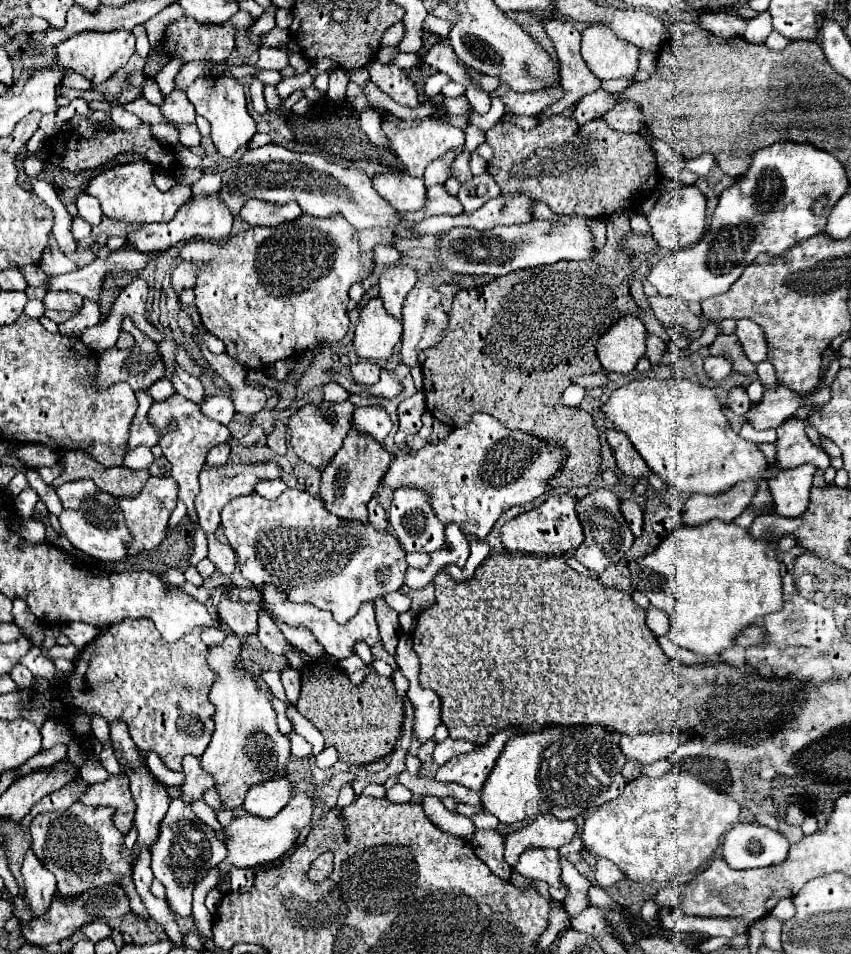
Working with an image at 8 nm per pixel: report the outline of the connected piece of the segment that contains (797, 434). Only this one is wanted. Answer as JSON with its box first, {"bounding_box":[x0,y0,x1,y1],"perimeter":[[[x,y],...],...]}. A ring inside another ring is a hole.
{"bounding_box":[762,419,830,483],"perimeter":[[[788,419],[776,429],[776,435],[778,439],[774,463],[768,463],[766,473],[762,477],[766,483],[776,477],[776,473],[798,467],[800,459],[808,459],[808,463],[814,463],[822,471],[830,467],[830,457],[810,443],[806,435],[806,421]]]}

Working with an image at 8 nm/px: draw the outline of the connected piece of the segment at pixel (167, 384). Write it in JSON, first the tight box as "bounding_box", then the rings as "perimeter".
{"bounding_box":[148,377,176,401],"perimeter":[[[166,377],[166,379],[158,381],[156,385],[152,385],[152,387],[148,389],[148,393],[150,393],[150,395],[156,399],[156,401],[164,401],[164,399],[172,397],[172,395],[176,393],[176,389],[174,389],[172,381],[168,381],[168,377]]]}

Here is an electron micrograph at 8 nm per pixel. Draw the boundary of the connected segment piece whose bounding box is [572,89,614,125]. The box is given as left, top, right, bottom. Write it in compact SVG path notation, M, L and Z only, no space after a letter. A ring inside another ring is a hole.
M598 89L596 93L592 93L592 95L586 95L580 103L578 103L578 107L574 109L574 119L576 119L576 123L578 125L584 125L588 119L592 121L592 119L596 119L596 117L602 117L608 109L612 109L614 107L614 103L612 103L612 93L608 93L608 91L604 91L604 89Z

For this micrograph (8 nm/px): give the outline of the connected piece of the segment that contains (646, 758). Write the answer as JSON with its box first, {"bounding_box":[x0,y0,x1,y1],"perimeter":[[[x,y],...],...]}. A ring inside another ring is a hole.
{"bounding_box":[620,733,680,765],"perimeter":[[[646,733],[646,735],[622,735],[620,749],[628,761],[636,761],[640,765],[654,763],[658,759],[666,759],[680,747],[680,737],[674,733]]]}

